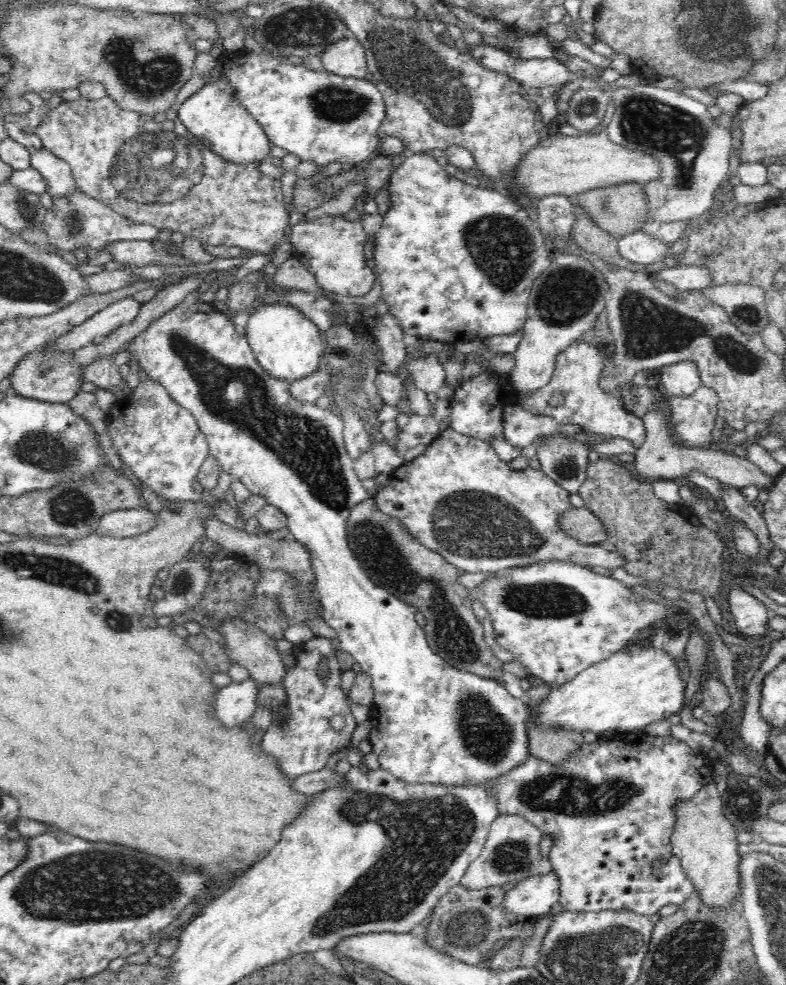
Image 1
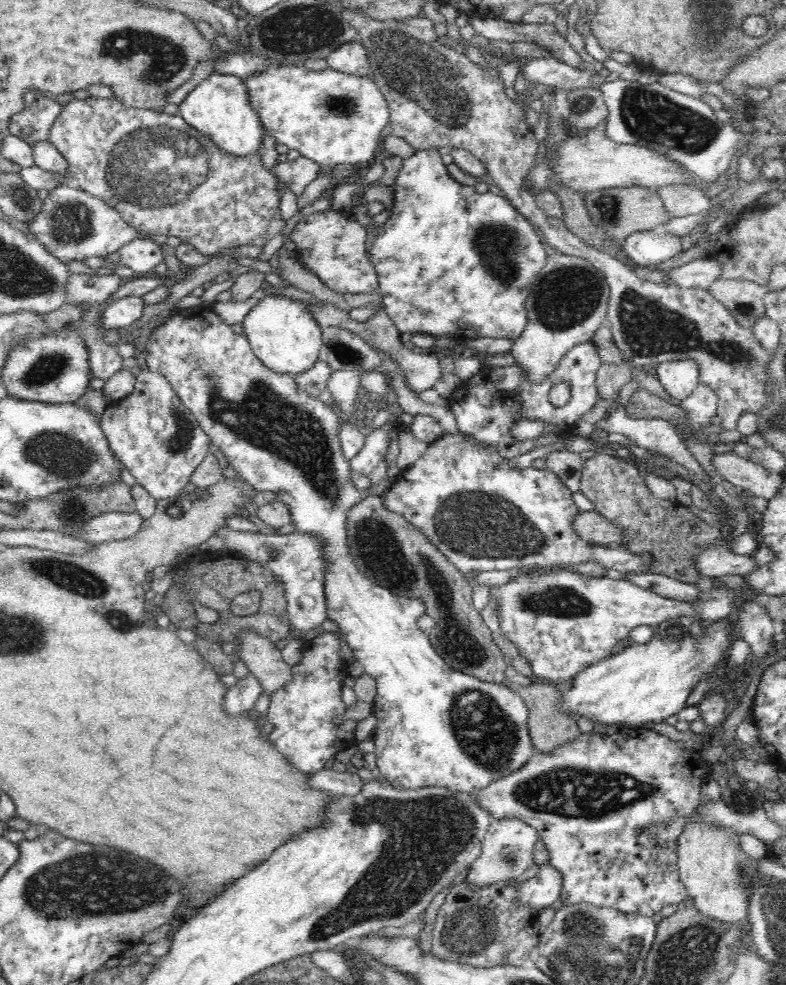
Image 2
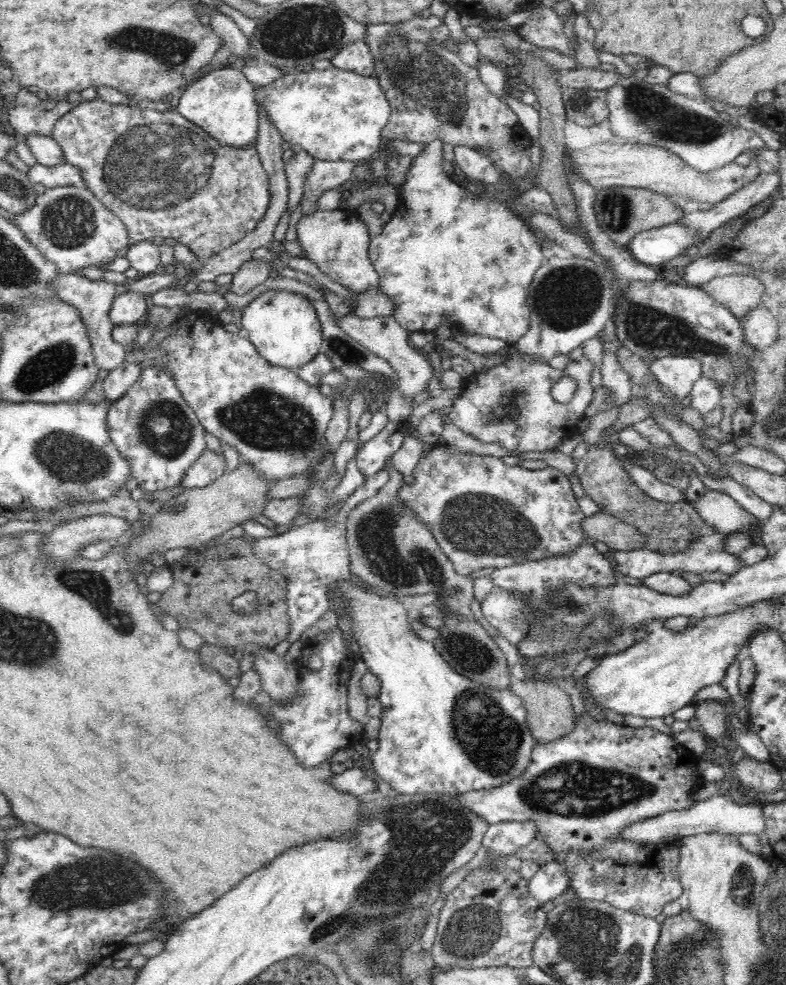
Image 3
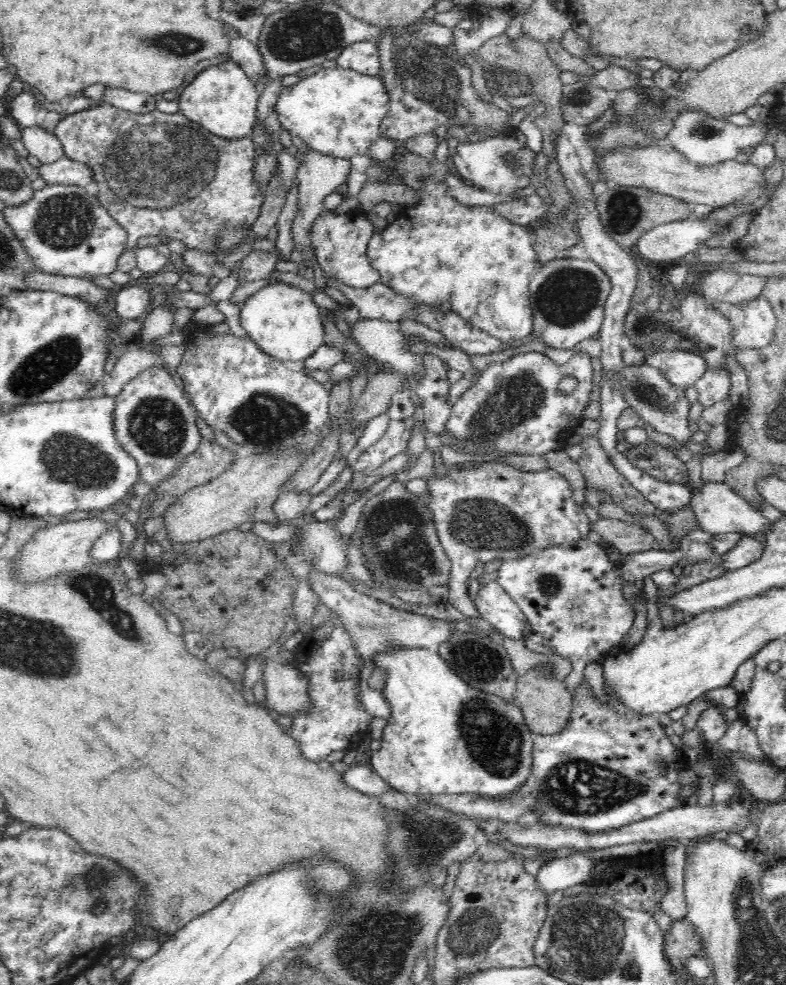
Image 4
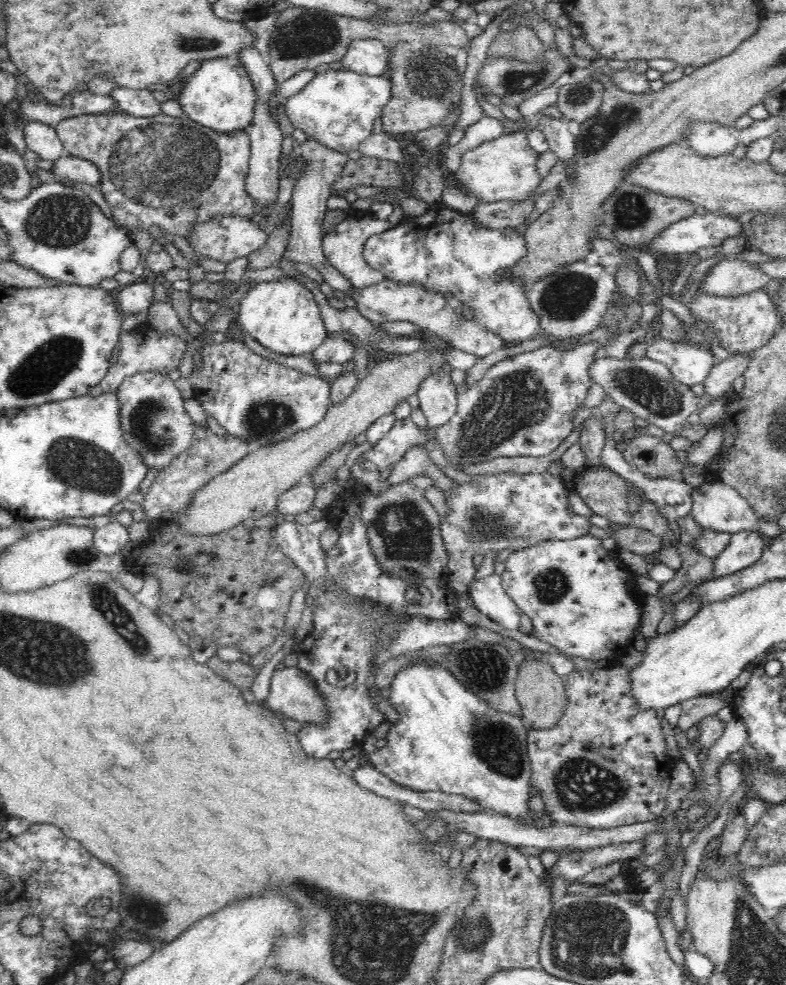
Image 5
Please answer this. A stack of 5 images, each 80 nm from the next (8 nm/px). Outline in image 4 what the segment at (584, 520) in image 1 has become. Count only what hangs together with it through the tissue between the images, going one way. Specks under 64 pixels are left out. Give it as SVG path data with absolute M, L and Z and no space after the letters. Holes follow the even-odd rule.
M600 515L598 520L589 522L589 532L595 539L603 539L622 554L632 554L657 547L655 536L638 522L624 522Z

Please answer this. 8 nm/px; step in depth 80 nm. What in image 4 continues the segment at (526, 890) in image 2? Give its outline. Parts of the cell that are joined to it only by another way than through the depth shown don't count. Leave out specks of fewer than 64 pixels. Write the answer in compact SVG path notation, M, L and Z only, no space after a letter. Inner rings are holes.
M582 854L551 860L543 864L537 873L536 885L548 896L552 892L582 884L594 866L594 860Z

